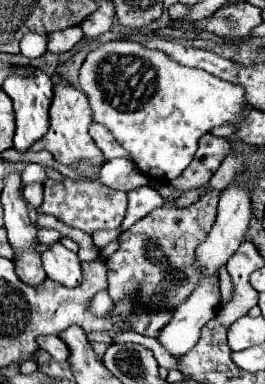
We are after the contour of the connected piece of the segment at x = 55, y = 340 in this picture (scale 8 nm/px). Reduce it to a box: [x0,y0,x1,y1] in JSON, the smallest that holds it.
[37,336,69,362]

